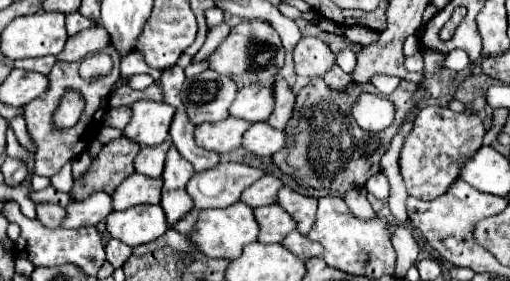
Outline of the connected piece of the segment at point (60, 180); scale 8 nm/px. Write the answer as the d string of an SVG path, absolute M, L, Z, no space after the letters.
M66 163L50 181L52 181L52 185L54 185L58 191L68 193L70 187L72 187L72 163Z

